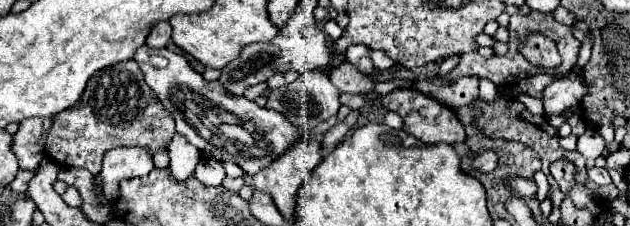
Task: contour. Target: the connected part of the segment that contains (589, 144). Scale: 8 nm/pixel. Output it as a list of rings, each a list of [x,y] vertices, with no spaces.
[[[588,129],[584,135],[578,137],[578,151],[586,157],[588,163],[592,163],[592,161],[596,161],[602,155],[604,139],[597,131]]]

